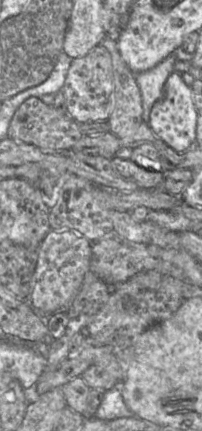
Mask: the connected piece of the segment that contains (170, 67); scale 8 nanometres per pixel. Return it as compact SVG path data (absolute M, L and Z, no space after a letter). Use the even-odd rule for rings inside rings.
M171 54L153 68L135 74L142 98L143 122L149 123L152 106L162 97L165 82L174 71L175 61L175 55Z

